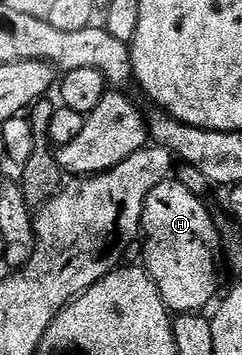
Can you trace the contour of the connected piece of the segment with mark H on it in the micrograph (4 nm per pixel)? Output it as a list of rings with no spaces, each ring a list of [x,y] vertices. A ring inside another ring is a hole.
[[[177,179],[158,183],[144,204],[143,268],[173,314],[200,313],[216,293],[218,234],[208,209]]]

